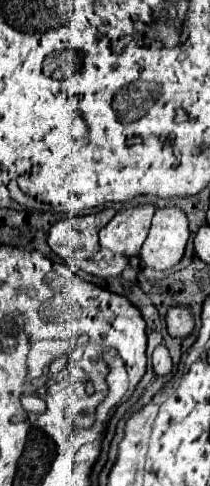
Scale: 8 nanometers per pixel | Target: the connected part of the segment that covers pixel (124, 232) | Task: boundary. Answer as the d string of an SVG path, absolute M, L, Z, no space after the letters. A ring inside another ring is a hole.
M151 205L129 207L117 213L101 229L101 235L99 235L101 247L125 257L137 257L141 253L143 241L149 235L153 213L155 209Z

